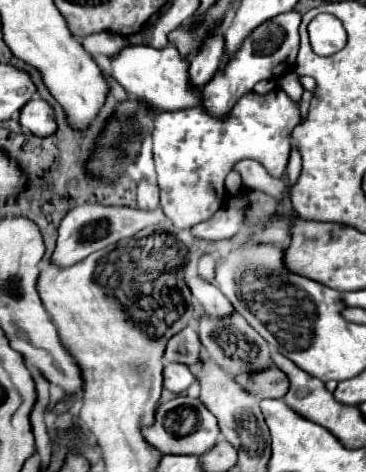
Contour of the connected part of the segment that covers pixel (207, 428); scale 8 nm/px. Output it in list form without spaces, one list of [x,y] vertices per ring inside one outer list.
[[[176,396],[162,404],[156,412],[156,422],[146,432],[146,442],[150,442],[154,448],[158,448],[162,454],[194,454],[200,456],[214,448],[218,440],[218,424],[216,418],[202,406],[198,398],[190,396]]]

